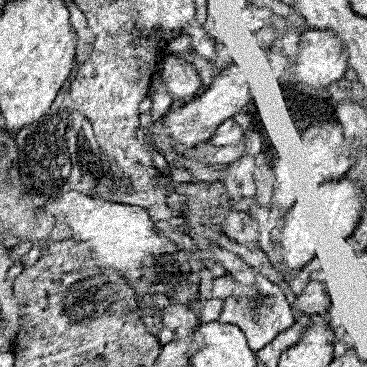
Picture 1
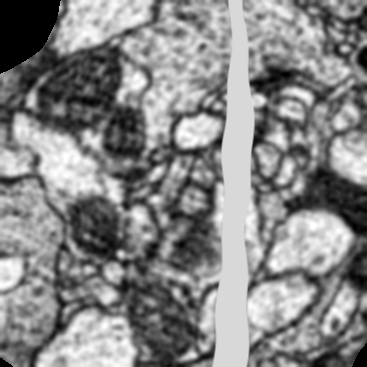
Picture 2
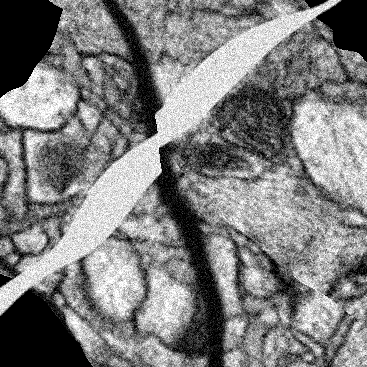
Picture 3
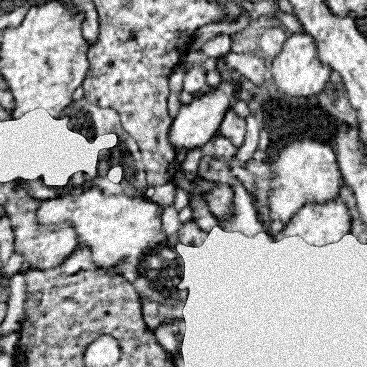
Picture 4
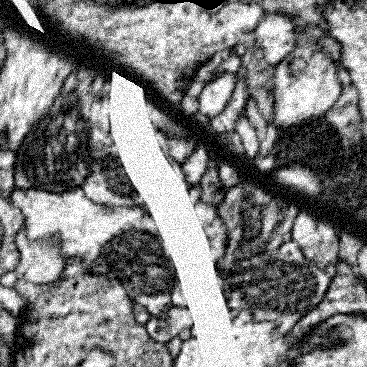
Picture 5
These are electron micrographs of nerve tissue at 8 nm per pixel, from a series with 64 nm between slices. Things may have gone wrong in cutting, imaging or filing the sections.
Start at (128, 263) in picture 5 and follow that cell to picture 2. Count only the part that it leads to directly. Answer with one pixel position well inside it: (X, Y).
(88, 200)

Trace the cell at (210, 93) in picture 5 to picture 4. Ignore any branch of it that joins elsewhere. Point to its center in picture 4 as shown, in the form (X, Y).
(251, 66)

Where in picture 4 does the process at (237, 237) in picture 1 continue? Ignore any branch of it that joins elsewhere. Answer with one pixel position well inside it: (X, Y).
(218, 199)

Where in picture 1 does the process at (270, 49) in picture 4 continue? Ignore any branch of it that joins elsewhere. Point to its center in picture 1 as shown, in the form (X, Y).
(290, 46)

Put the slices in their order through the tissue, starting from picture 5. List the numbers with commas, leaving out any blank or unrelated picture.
5, 2, 4, 3, 1

